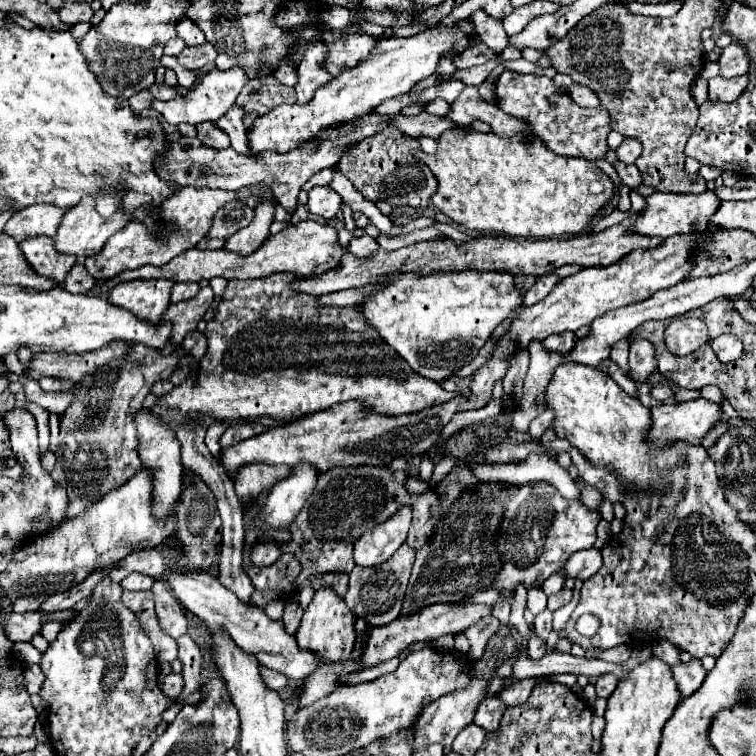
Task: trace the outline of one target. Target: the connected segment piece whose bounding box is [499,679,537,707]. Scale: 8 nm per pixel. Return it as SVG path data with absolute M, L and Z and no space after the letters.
M525 679L525 681L517 681L517 683L513 683L513 685L507 685L507 687L501 691L499 699L501 699L507 707L521 705L521 703L529 697L531 689L535 687L535 681L537 681L537 679Z

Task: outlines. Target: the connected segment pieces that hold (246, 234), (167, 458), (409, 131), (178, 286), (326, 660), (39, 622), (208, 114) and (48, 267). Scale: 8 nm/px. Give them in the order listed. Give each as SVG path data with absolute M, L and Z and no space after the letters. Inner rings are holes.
M265 201L255 209L255 217L251 221L249 227L239 229L237 233L233 233L227 241L225 241L225 251L231 251L235 255L251 255L255 253L263 241L267 239L269 233L269 225L273 223L273 201Z
M141 409L135 415L135 427L139 433L139 457L147 469L153 469L153 477L155 477L155 495L153 495L155 517L163 521L173 513L173 503L181 495L183 465L179 455L179 441L175 433L169 429L169 425L161 425L155 417L149 417L147 409Z
M373 111L373 113L365 115L361 121L351 121L349 125L341 125L337 129L331 129L331 127L321 129L315 139L301 143L299 147L291 149L289 153L281 155L275 151L265 151L259 157L239 155L231 147L223 149L223 151L215 151L215 149L201 145L199 139L181 137L181 139L173 141L167 147L167 155L161 157L161 161L157 161L157 171L161 173L161 177L169 177L171 181L177 181L179 187L207 185L213 189L215 187L217 189L241 189L241 187L249 187L249 185L265 185L273 193L273 197L279 205L283 205L285 209L295 209L297 207L297 193L311 175L315 175L317 171L321 171L325 167L335 167L339 163L339 159L349 151L349 147L361 143L367 137L381 133L387 127L395 127L405 137L413 137L413 139L419 139L419 137L439 139L443 131L455 129L459 125L449 121L447 117L435 117L435 115L429 115L425 111L415 115L415 117L405 117L401 113L379 115ZM201 173L205 173L205 175L201 177Z
M175 283L173 291L171 291L171 303L187 301L187 299L195 297L197 293L199 293L199 285L197 283Z
M319 589L305 609L305 615L301 619L301 625L295 633L297 647L311 651L323 665L331 665L337 661L345 661L353 649L353 637L355 637L355 627L353 627L355 615L349 611L345 601L337 597L331 589Z
M29 611L29 613L9 613L5 617L5 631L11 641L31 641L41 633L43 625L49 621L49 613Z
M213 67L211 71L207 71L201 77L201 81L197 85L189 87L189 91L185 95L175 97L171 101L157 101L155 99L153 109L159 111L169 125L179 125L179 123L199 125L203 121L217 121L221 115L225 115L231 109L237 95L241 93L241 89L247 85L247 81L249 81L249 73L243 67L231 67L227 71Z
M33 237L29 241L21 241L19 247L35 273L49 277L57 285L63 285L67 273L71 271L71 267L77 261L75 257L57 253L53 249L53 239L49 239L49 237Z

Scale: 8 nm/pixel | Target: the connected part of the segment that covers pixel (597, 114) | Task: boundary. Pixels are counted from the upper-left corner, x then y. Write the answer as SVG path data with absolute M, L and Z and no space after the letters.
M503 71L495 83L497 107L513 117L527 121L533 133L545 141L545 145L563 157L583 157L587 161L605 159L609 151L607 135L611 133L609 111L603 107L583 109L573 103L567 91L561 91L553 85L549 77L521 75L515 71Z

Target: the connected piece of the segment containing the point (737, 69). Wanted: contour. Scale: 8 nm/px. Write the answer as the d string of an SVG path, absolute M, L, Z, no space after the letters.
M733 41L731 45L727 45L723 49L719 65L721 65L721 75L723 77L737 77L737 75L747 73L747 69L749 69L747 49L743 45L739 45L737 41Z

